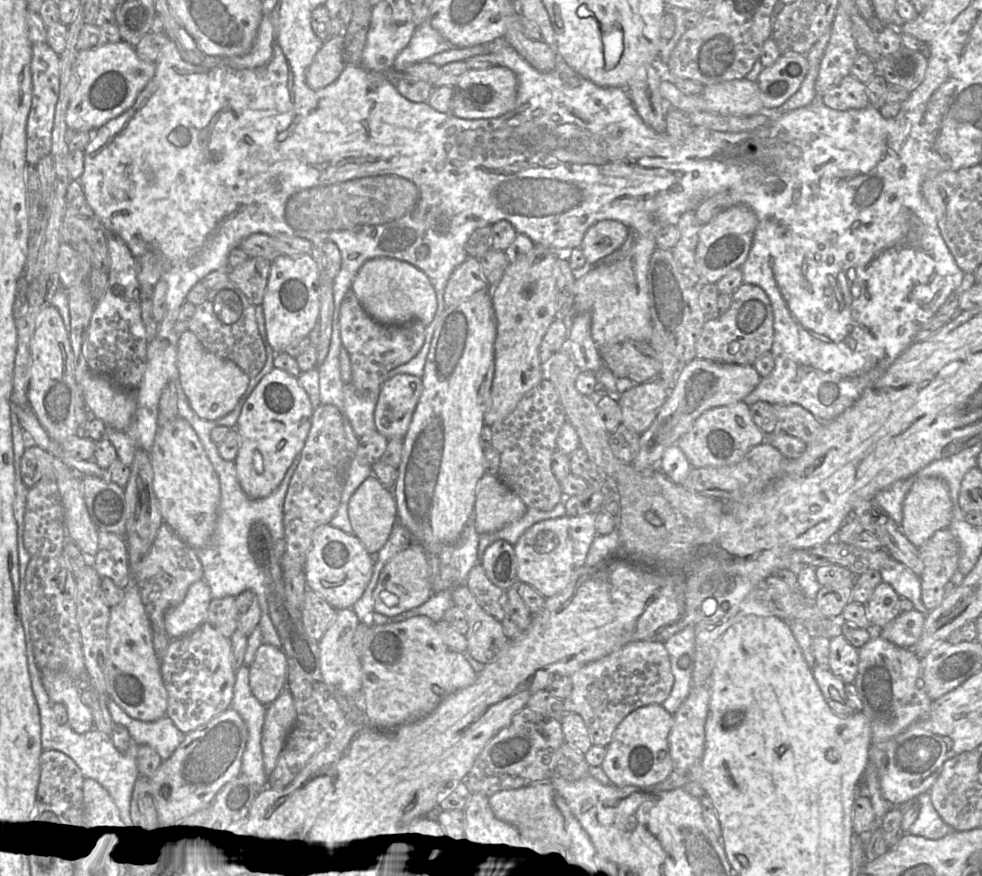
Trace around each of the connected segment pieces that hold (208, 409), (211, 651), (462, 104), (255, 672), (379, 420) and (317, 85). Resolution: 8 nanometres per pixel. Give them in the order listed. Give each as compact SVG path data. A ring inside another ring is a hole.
M191 331L179 335L177 345L179 385L193 411L207 421L227 416L246 392L250 377L235 363L209 352Z
M208 621L186 635L171 639L160 659L160 669L168 694L166 717L184 734L231 708L235 684L231 643Z
M494 65L486 69L468 69L453 86L450 113L469 120L497 118L513 110L517 88L517 76L507 67Z
M262 644L249 667L249 685L264 706L273 703L286 688L288 665L282 649Z
M400 374L387 380L380 389L374 411L377 433L387 439L403 439L422 392L420 377Z
M343 35L332 36L324 41L306 70L305 79L309 88L322 89L339 77L345 67L343 46Z

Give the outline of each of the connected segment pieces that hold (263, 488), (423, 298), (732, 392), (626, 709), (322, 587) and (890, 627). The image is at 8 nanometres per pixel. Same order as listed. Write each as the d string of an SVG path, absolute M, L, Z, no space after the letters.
M274 368L254 388L242 407L235 427L241 437L241 445L234 464L238 481L249 498L266 497L283 481L288 468L294 459L300 456L305 445L314 410L308 394L300 386L298 378L283 370Z
M393 258L365 262L354 278L351 290L365 311L384 325L401 326L417 320L428 326L437 311L437 296L429 278L410 263Z
M699 358L681 365L666 401L650 427L640 435L639 452L632 462L633 467L638 472L659 470L658 462L666 449L677 445L702 413L742 401L760 381L761 376L753 365L724 364Z
M635 641L592 661L571 676L571 694L563 700L565 712L579 714L588 729L592 745L606 747L618 724L632 711L650 704L661 705L669 696L674 677L664 644Z
M325 524L313 534L303 571L308 589L319 594L336 610L341 610L352 608L363 595L373 574L373 559L354 534Z
M913 609L900 613L883 628L871 630L899 647L913 649L922 634L925 618L925 614Z

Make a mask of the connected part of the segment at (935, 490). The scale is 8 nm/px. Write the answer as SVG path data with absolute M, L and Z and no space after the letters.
M938 477L916 478L903 502L902 532L916 547L922 546L936 531L948 528L952 520L953 503L947 484Z

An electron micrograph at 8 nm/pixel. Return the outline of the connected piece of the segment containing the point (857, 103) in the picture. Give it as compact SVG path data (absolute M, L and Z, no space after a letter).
M852 75L843 78L836 87L818 99L837 111L860 110L870 106L866 85Z

